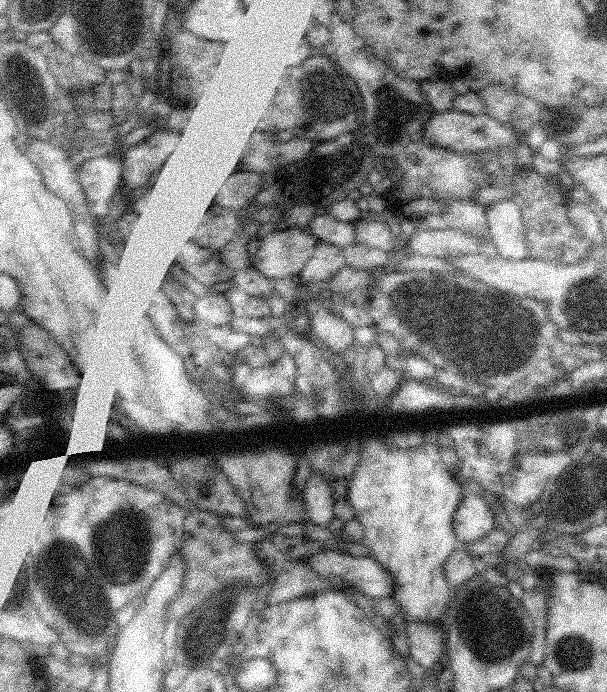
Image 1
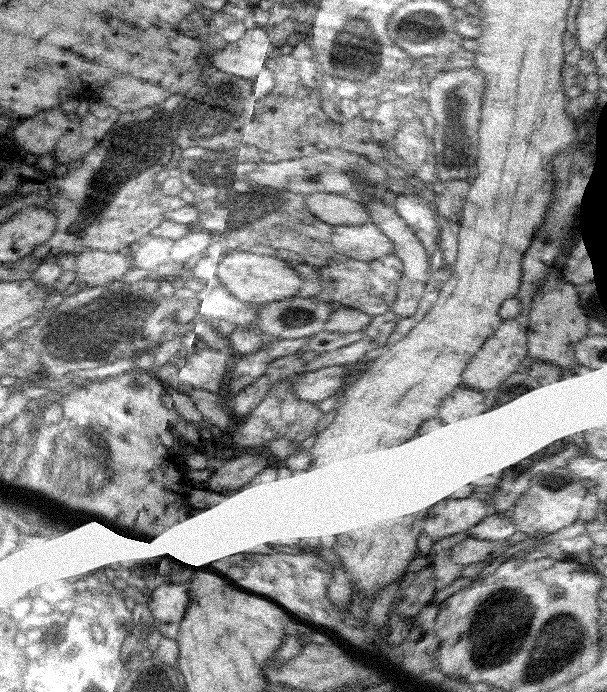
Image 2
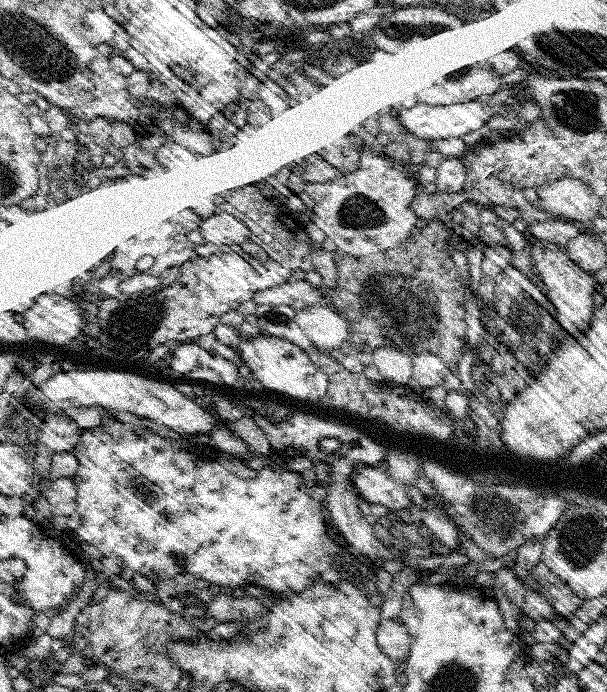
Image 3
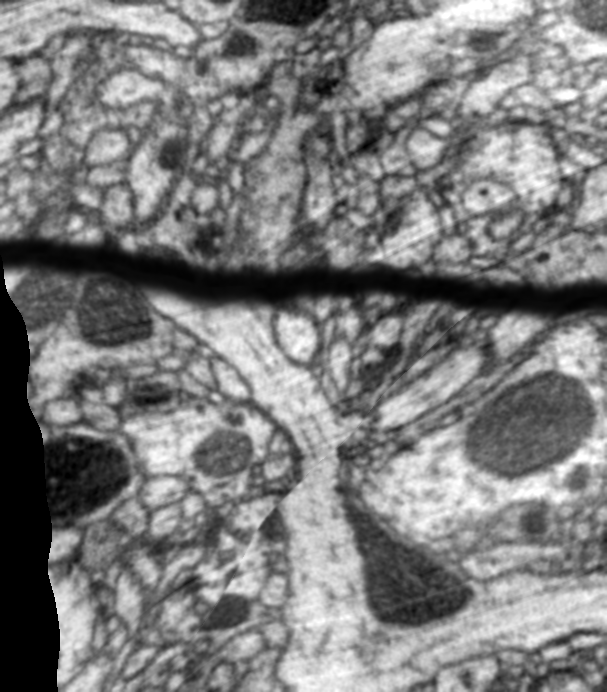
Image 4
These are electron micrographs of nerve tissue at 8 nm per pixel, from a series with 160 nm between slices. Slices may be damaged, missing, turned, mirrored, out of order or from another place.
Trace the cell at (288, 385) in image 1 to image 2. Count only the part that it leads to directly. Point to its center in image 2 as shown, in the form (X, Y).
(320, 384)

